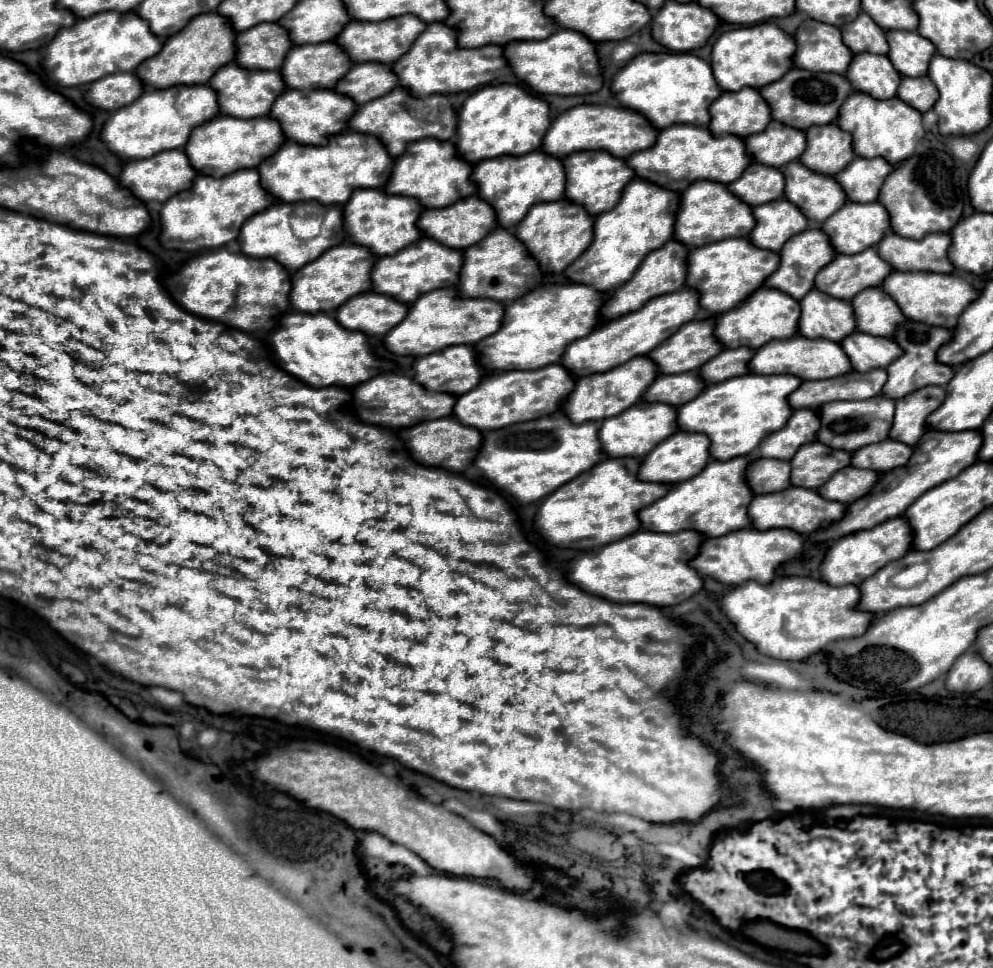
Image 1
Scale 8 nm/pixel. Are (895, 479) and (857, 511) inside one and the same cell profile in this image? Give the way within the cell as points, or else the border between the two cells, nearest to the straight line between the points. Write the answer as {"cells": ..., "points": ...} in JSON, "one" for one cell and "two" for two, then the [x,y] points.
{"cells":"one","points":[[856,509]]}

